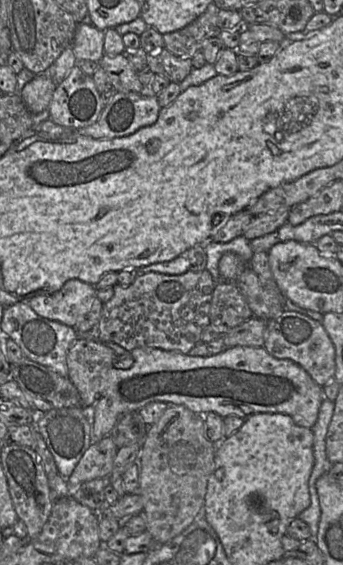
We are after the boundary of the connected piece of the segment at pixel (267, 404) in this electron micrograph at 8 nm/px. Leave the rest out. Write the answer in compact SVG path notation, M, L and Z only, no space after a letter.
M235 346L225 351L205 357L191 357L176 351L135 348L128 352L133 363L127 369L114 366L102 379L99 398L90 409L91 444L108 436L119 415L139 411L151 402L183 405L196 414L213 412L220 417L236 416L246 419L257 413L279 413L289 415L301 427L312 428L317 421L319 409L324 400L323 387L315 383L311 376L297 363L288 359L276 359L263 347Z

